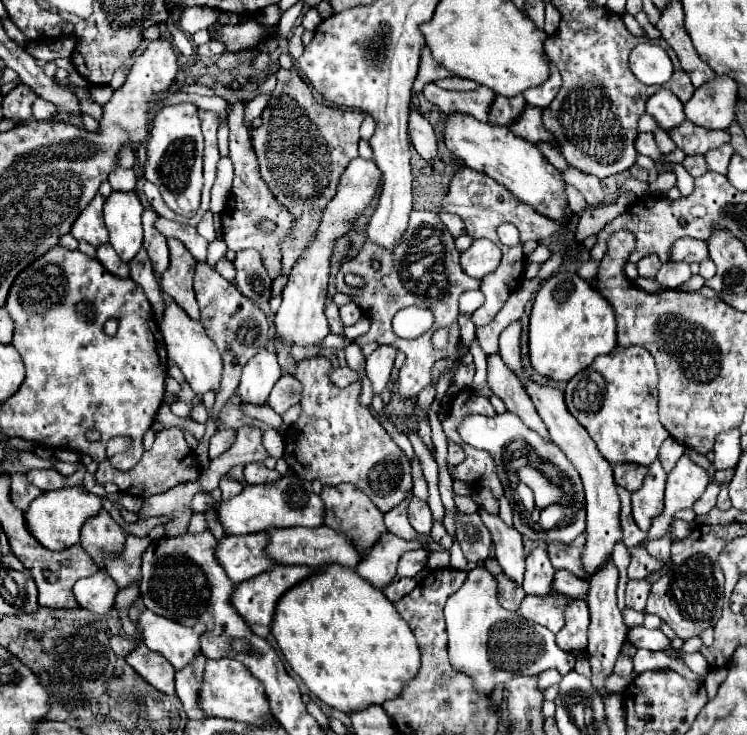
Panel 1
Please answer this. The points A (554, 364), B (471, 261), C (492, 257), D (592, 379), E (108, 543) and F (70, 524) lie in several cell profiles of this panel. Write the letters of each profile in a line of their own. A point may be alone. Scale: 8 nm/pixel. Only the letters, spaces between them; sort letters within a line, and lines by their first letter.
A
B C
D
E
F

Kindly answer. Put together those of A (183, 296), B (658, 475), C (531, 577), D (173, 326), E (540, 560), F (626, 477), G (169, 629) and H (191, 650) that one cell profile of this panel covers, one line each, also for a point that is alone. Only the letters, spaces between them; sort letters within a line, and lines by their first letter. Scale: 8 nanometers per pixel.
A
B
C E
D
F
G H

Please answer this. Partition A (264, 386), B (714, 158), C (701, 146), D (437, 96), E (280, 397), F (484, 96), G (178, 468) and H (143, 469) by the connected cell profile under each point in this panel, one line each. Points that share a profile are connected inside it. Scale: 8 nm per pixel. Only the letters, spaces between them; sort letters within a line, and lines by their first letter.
A
B
C
D F
E
G H

